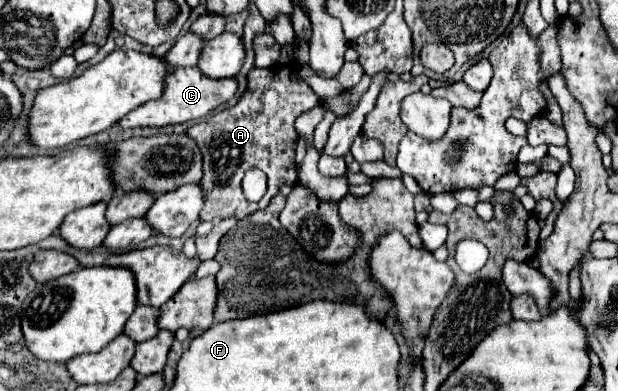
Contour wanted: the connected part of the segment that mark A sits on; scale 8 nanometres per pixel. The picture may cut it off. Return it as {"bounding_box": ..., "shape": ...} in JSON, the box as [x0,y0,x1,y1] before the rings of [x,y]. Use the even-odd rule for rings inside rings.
{"bounding_box":[189,62,319,218],"shape":[[[297,62],[277,64],[275,68],[253,68],[249,72],[249,88],[233,108],[227,108],[211,116],[207,122],[189,128],[189,136],[193,136],[201,148],[205,168],[205,176],[201,180],[205,206],[199,218],[245,218],[247,214],[265,208],[269,200],[277,194],[281,184],[297,184],[295,120],[318,104],[319,99],[311,86],[299,76]],[[251,168],[263,170],[269,178],[269,188],[259,202],[249,202],[247,198],[243,198],[241,180]]]}

